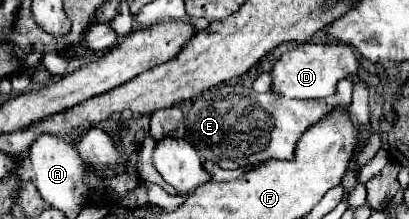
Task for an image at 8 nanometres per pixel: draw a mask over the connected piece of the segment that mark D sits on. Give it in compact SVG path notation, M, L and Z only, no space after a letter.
M302 44L298 48L292 48L288 52L282 54L282 58L274 64L272 68L272 90L276 90L278 94L286 96L286 98L326 98L332 96L336 92L336 84L342 78L352 78L360 72L360 60L354 54L354 50L346 44Z

